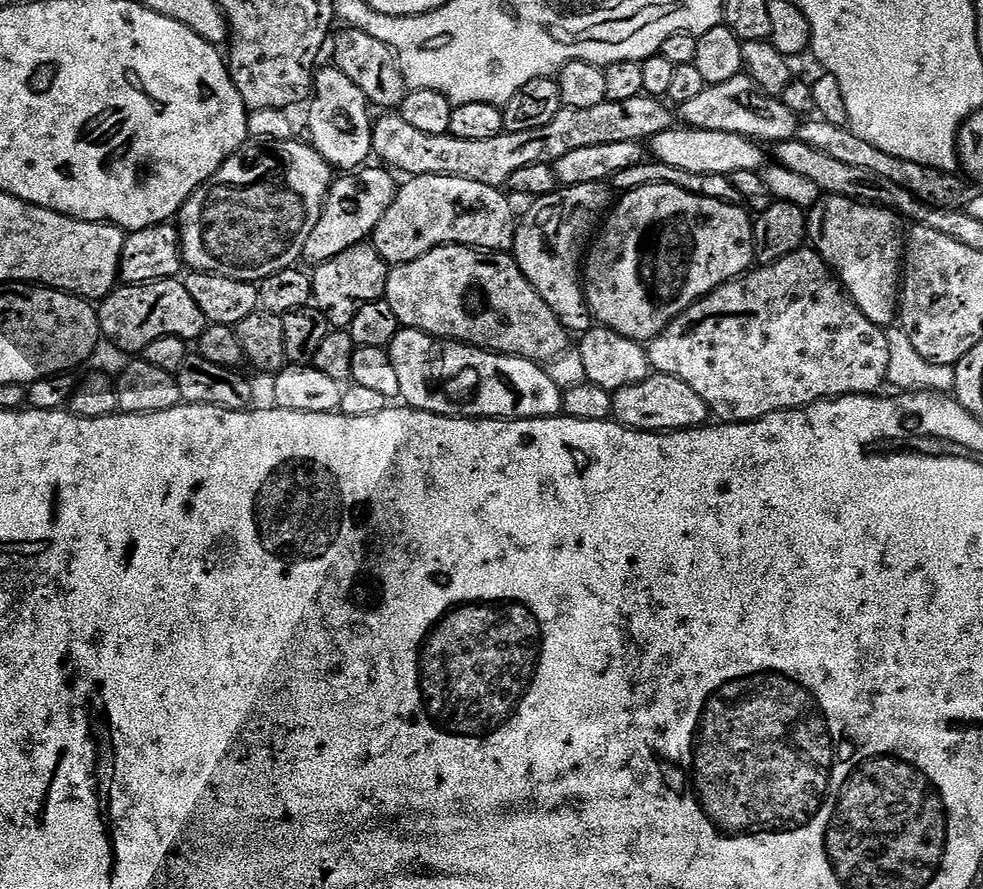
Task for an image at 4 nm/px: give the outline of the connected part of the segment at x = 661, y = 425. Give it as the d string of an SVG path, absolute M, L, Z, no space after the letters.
M650 374L642 382L612 393L612 416L616 423L625 428L634 428L637 432L679 432L685 428L703 428L710 420L706 402L702 402L702 398L698 398L698 394L694 394L694 390L686 386L686 382L659 374Z

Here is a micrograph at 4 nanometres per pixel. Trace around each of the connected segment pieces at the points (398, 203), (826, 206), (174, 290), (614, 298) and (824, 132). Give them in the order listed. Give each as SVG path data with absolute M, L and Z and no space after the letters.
M414 176L397 187L394 202L390 202L390 210L382 214L382 222L378 222L372 231L370 243L390 266L410 262L430 250L441 248L443 244L462 244L465 248L502 252L513 247L517 223L510 212L507 195L500 188L453 176Z
M825 195L816 201L808 212L808 240L811 247L820 253L828 267L836 274L836 279L844 285L848 297L855 302L858 310L870 318L878 327L887 329L898 320L898 301L902 283L902 228L897 213L888 208L878 208L874 204L861 204L845 196Z
M179 279L156 280L152 284L117 286L98 304L100 334L124 352L142 354L150 342L158 338L182 338L189 342L199 340L209 322L198 310L190 290Z
M642 186L633 192L623 193L615 201L611 211L607 213L602 227L595 233L594 239L587 249L586 259L582 264L584 297L588 300L588 311L592 313L593 321L597 325L614 330L631 340L641 342L652 340L662 330L666 330L668 323L683 314L689 306L697 304L701 298L710 295L715 288L720 288L728 281L743 276L745 272L753 267L756 254L752 245L753 223L753 217L740 204L727 204L714 198L690 194L686 190L678 190L678 186Z
M810 118L797 125L796 137L812 149L829 154L830 158L835 158L838 162L849 163L850 166L859 166L866 170L872 170L876 174L881 174L890 182L897 183L898 186L910 191L924 204L933 208L959 207L965 197L966 191L964 192L957 175L943 173L936 168L922 166L921 163L894 158L892 155L886 154L885 151L878 150L870 143L863 142L847 127L838 127L819 118Z

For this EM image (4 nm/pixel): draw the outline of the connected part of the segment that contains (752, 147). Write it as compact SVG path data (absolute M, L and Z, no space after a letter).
M673 126L662 134L652 137L650 156L657 164L674 166L690 174L722 174L731 178L738 170L760 172L765 167L764 152L760 148L763 147L757 141L750 140L746 136L726 134L722 130L698 130L687 126Z

